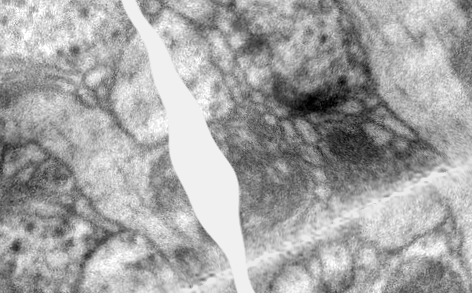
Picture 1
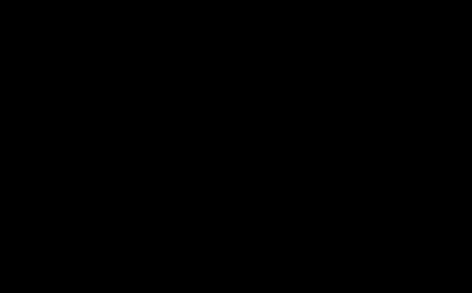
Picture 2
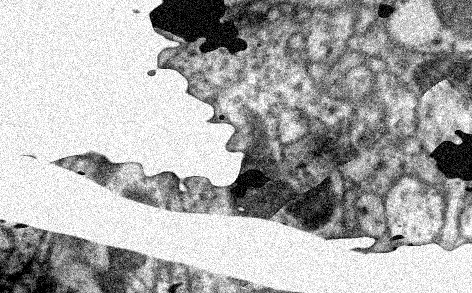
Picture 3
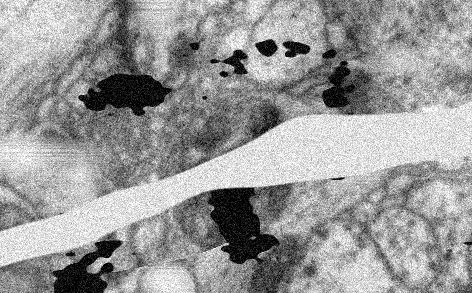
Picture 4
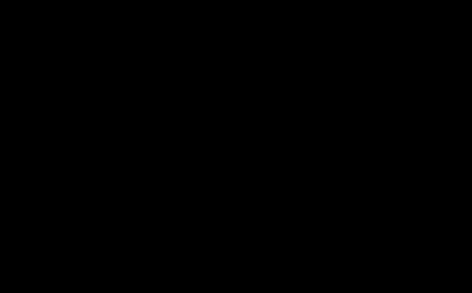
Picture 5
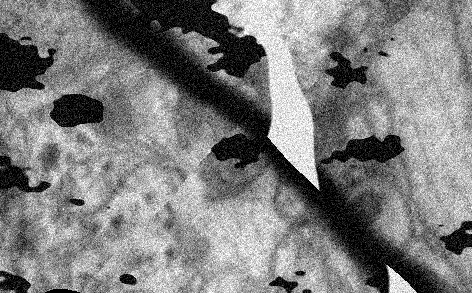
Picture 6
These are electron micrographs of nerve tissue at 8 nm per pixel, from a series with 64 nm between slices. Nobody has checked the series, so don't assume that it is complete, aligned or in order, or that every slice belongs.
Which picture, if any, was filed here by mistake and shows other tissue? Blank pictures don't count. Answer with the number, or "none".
3

